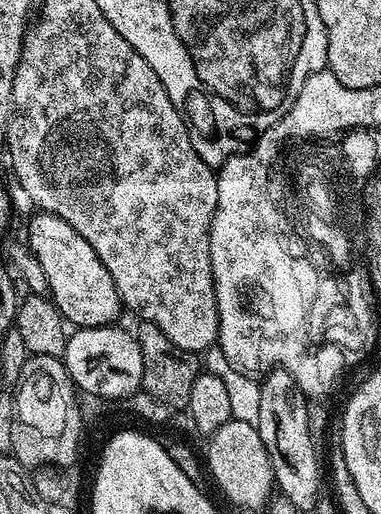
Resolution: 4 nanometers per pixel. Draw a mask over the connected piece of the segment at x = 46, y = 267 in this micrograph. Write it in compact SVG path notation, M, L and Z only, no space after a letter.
M40 210L34 213L29 220L27 246L39 258L43 274L47 274L49 296L54 306L70 325L73 323L78 329L112 325L116 316L123 312L123 305L111 274L107 274L107 266L99 262L99 254L91 250L87 238L83 238L79 230L71 230L71 226L55 214Z

